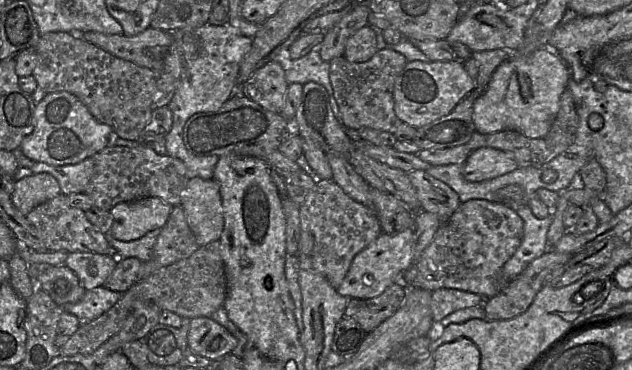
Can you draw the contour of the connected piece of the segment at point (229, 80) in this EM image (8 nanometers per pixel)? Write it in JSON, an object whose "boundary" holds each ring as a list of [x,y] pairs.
{"boundary":[[[229,23],[221,26],[204,24],[191,31],[174,31],[173,42],[164,58],[160,73],[171,74],[178,80],[175,94],[167,105],[173,115],[171,130],[164,136],[167,155],[183,161],[188,179],[212,179],[220,157],[196,156],[184,145],[183,128],[188,119],[197,113],[215,112],[236,94],[240,65],[251,50],[253,38],[244,36]]]}

